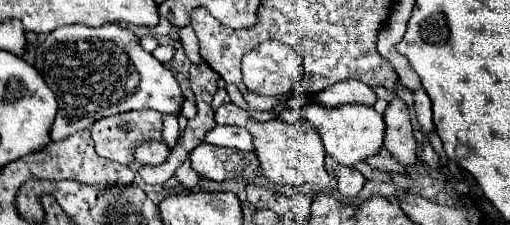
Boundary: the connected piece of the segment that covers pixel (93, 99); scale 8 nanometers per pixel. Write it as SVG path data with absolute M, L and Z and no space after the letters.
M67 25L45 37L37 47L35 69L49 89L55 91L59 111L51 129L51 139L61 141L95 121L135 109L155 109L163 115L179 115L185 101L173 73L147 53L139 39L119 25Z

